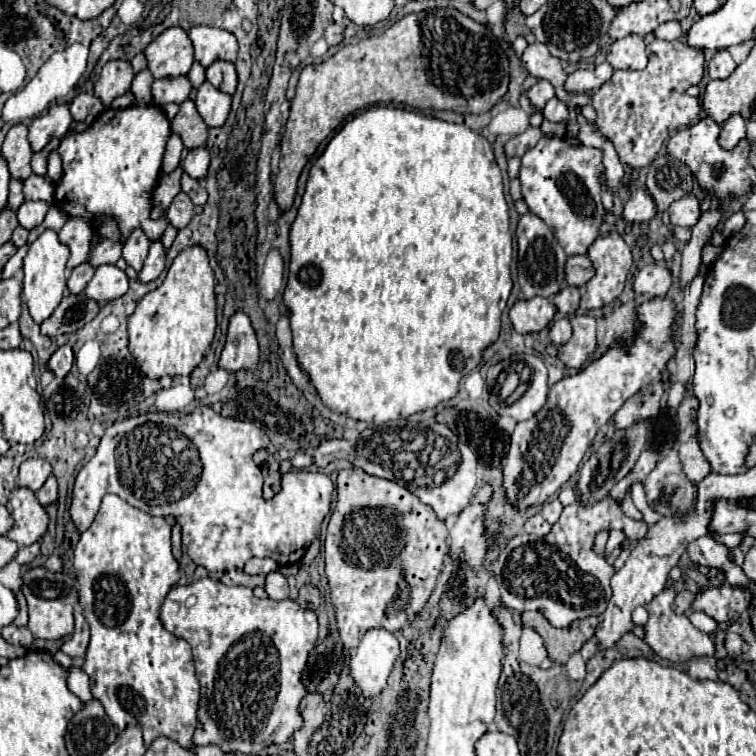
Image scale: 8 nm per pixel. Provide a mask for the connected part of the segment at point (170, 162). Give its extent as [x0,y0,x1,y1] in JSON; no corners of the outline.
[162,134,184,174]

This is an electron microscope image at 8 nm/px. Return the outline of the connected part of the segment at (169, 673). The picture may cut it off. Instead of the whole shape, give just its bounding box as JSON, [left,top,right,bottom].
[74,494,200,750]

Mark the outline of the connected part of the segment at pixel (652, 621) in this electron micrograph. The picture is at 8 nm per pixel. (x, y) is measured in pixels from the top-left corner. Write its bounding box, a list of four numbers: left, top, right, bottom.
[644,586,714,662]

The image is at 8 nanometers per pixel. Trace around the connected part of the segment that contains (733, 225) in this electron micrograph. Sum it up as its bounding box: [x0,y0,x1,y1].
[722,212,746,234]

